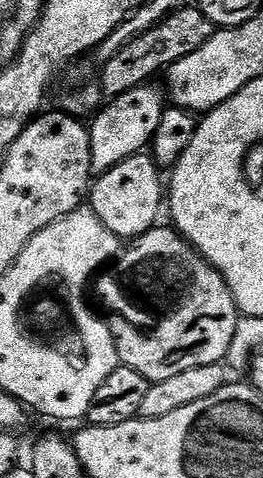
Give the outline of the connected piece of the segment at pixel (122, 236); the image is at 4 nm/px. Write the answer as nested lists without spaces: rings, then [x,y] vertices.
[[[150,154],[129,157],[94,180],[89,191],[89,209],[120,241],[136,239],[160,222],[159,210],[165,207],[165,179],[159,174],[161,168]]]

